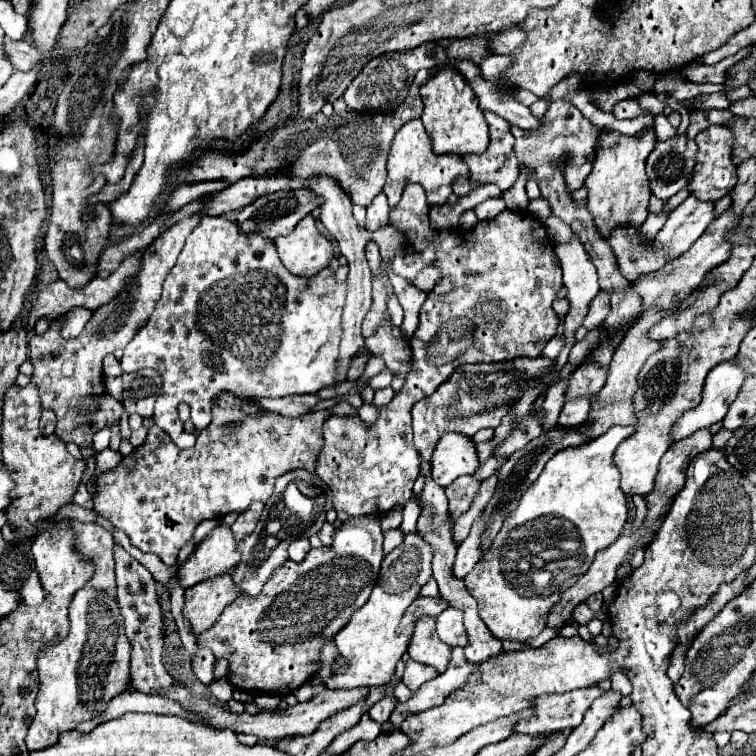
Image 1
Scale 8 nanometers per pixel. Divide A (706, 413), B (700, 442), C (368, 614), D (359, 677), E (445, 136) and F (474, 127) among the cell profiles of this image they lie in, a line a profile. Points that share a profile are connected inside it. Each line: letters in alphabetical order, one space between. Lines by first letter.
A
B
C D
E F

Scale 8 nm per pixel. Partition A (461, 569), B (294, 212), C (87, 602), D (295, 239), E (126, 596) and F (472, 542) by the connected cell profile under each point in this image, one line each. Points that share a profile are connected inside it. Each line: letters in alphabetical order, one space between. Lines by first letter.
A F
B
C
D
E

